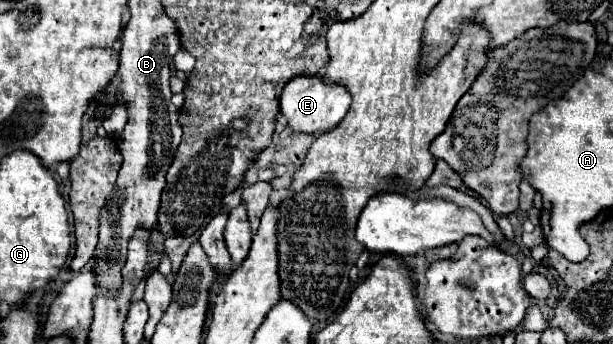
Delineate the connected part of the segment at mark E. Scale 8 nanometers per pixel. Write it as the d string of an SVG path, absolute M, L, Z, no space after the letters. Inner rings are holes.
M302 75L302 79L292 79L286 83L280 95L280 115L284 115L288 127L294 133L308 133L308 135L322 135L326 131L332 131L338 121L346 115L350 107L350 93L344 87L326 87L322 79Z

